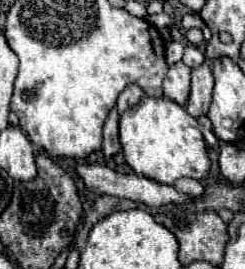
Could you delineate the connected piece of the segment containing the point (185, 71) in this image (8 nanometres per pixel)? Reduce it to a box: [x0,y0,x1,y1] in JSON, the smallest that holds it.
[163,62,191,106]

